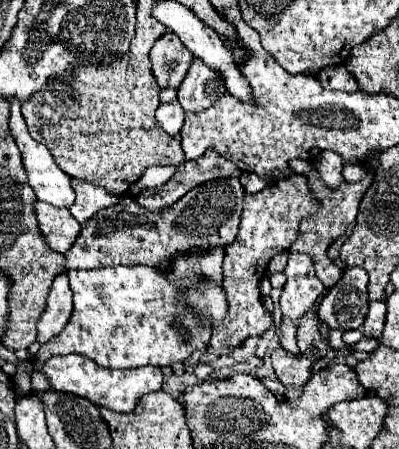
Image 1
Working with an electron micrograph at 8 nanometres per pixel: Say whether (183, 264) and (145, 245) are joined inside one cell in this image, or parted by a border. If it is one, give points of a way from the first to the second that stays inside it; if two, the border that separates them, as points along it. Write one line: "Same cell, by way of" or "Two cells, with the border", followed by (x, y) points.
Two cells, with the border (128, 267), (149, 265), (150, 267), (167, 269), (169, 268), (169, 262), (174, 257), (189, 251), (191, 248), (207, 250)

